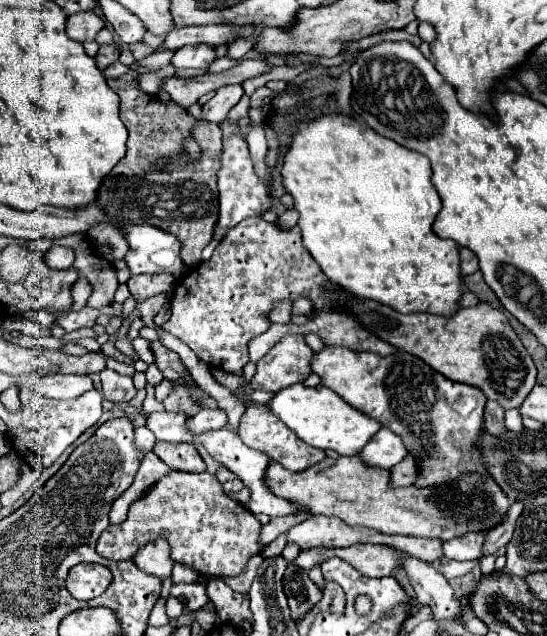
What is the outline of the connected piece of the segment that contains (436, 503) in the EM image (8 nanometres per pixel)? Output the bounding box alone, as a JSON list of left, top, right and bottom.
[267,455,511,541]

